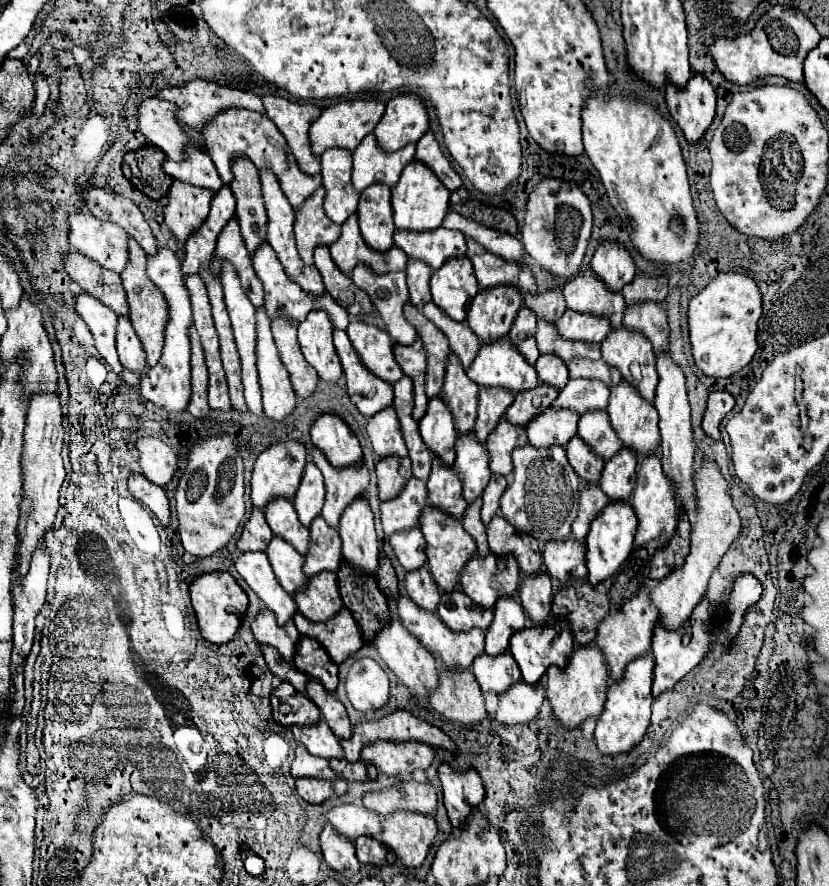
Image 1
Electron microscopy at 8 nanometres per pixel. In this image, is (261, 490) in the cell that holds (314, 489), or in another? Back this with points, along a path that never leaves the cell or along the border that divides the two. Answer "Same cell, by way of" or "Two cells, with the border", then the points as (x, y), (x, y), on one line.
Two cells, with the border (291, 500), (292, 498), (294, 498), (296, 490), (298, 490), (298, 486), (300, 485), (305, 470), (305, 465), (307, 464), (308, 460)

